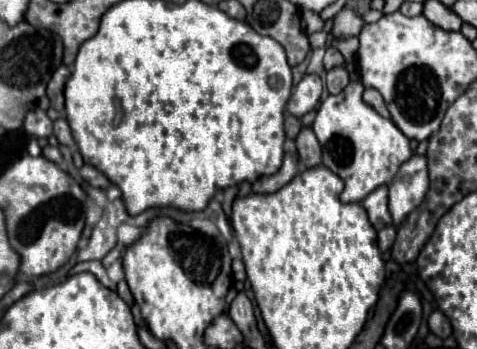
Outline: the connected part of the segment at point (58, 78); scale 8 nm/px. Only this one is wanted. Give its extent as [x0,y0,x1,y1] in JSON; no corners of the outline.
[48,64,70,114]

